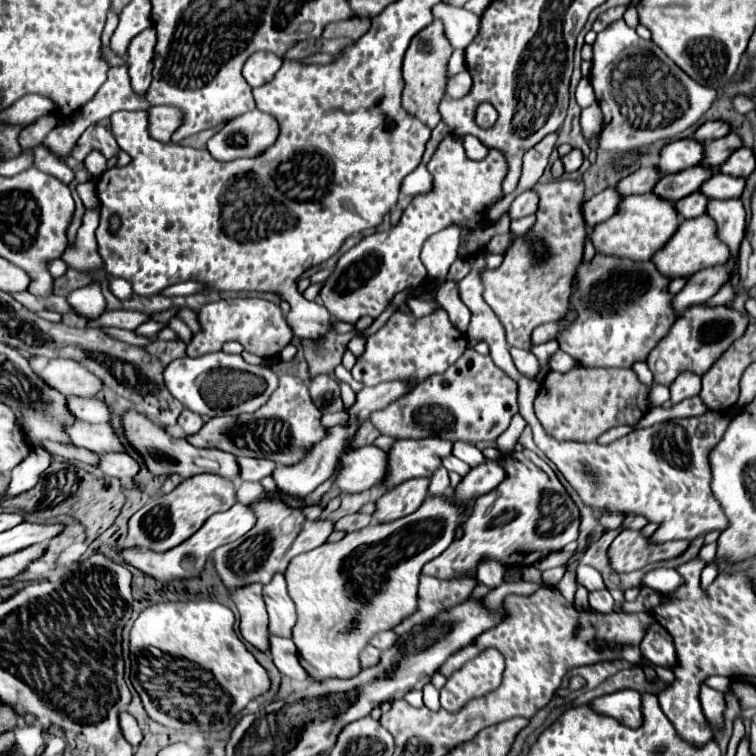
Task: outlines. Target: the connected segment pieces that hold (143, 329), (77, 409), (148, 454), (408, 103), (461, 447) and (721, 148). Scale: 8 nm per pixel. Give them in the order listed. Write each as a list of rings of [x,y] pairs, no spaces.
[[[144,321],[142,325],[138,325],[136,327],[136,335],[142,335],[142,337],[148,337],[148,339],[152,339],[152,337],[156,337],[156,333],[162,329],[164,325],[162,323],[156,323],[156,321]]]
[[[68,397],[70,411],[86,423],[110,423],[112,411],[104,401],[88,399],[88,397]]]
[[[128,411],[124,415],[124,429],[126,429],[126,437],[130,439],[134,449],[144,457],[148,469],[154,475],[178,473],[180,477],[186,479],[186,477],[198,475],[198,473],[214,473],[214,475],[220,475],[220,477],[230,479],[230,481],[236,481],[236,477],[240,477],[238,463],[236,463],[234,455],[228,455],[226,451],[218,451],[218,449],[198,449],[198,447],[192,447],[186,439],[172,437],[164,427],[156,425],[154,421],[150,421],[142,413]]]
[[[434,21],[430,27],[422,29],[410,43],[406,55],[404,55],[404,93],[402,93],[402,105],[404,109],[418,117],[424,125],[436,127],[440,121],[438,103],[442,101],[446,93],[448,83],[448,61],[452,55],[452,45],[444,37],[444,29],[440,21]]]
[[[456,443],[454,449],[452,449],[452,455],[458,457],[460,461],[468,463],[470,467],[476,467],[478,463],[486,461],[486,457],[474,445],[466,445],[466,443]]]
[[[730,133],[718,141],[710,141],[706,143],[706,159],[702,159],[702,167],[720,167],[720,163],[726,161],[726,157],[730,157],[732,151],[736,151],[740,147],[740,139],[738,135]]]

